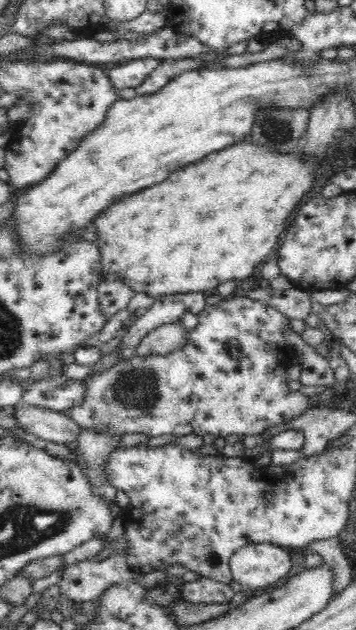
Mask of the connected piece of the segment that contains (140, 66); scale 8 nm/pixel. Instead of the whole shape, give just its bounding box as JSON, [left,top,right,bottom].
[108,58,160,90]

